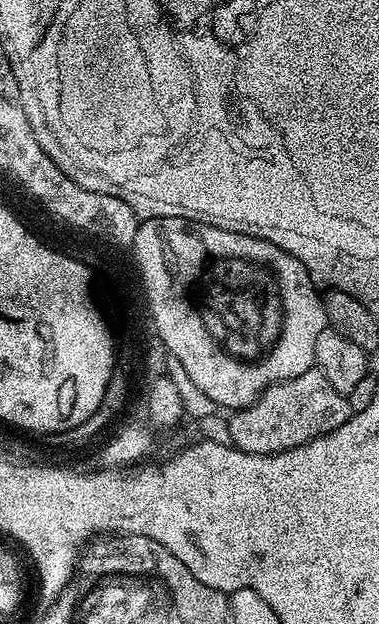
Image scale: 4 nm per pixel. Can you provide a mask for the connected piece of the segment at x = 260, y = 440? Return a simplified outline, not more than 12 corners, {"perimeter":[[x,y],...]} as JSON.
{"perimeter":[[317,369],[229,416],[230,443],[278,455],[340,429],[349,398]]}

